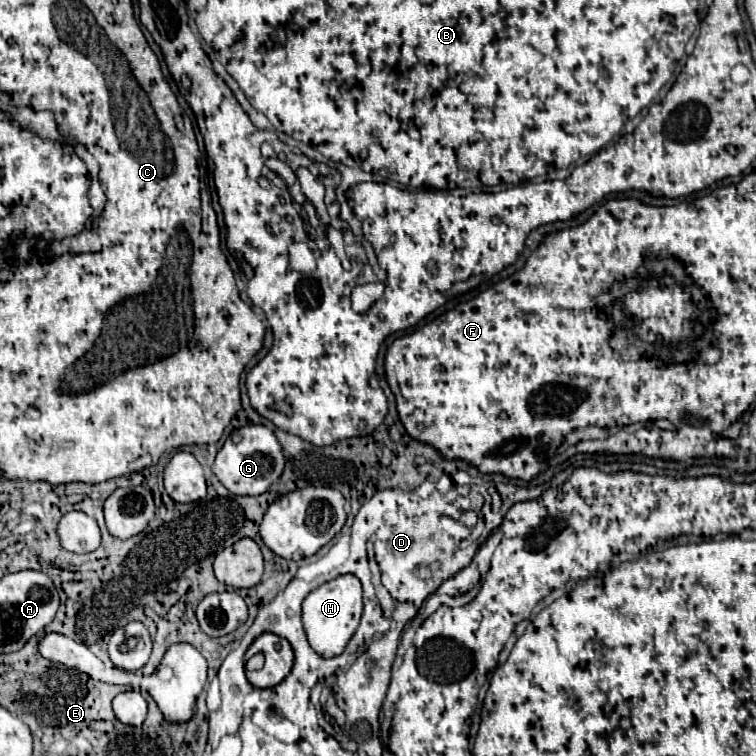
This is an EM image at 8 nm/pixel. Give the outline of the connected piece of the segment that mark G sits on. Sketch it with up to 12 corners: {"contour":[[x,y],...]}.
{"contour":[[265,425],[233,431],[211,471],[235,495],[261,495],[285,457]]}

